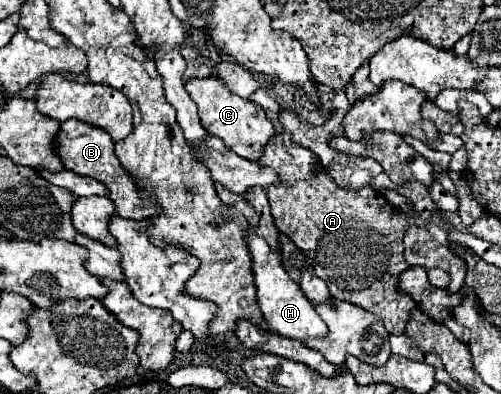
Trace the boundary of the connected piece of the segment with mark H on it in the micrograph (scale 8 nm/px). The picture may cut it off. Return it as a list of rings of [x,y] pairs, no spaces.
[[[248,233],[246,241],[248,241],[250,255],[252,255],[252,269],[254,269],[256,287],[258,287],[258,303],[260,303],[260,309],[268,323],[268,329],[282,337],[298,339],[298,341],[306,341],[312,337],[326,337],[328,329],[326,329],[324,321],[318,317],[314,305],[306,299],[302,289],[298,289],[298,285],[284,273],[280,255],[274,253],[272,249],[268,249],[266,241],[262,241],[254,233]]]

